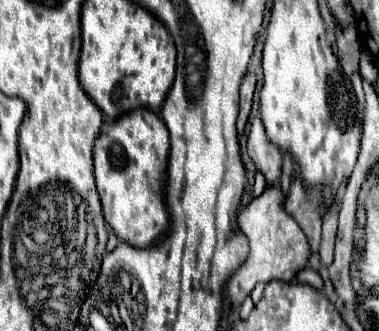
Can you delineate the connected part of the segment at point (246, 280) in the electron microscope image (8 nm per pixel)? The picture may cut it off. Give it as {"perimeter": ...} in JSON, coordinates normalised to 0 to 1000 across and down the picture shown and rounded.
{"perimeter":[[[707,568],[681,598],[670,598],[649,628],[633,634],[623,677],[628,695],[654,719],[660,761],[639,804],[602,840],[591,870],[591,894],[607,906],[612,931],[623,931],[649,894],[660,894],[681,852],[707,858],[718,846],[776,846],[781,828],[807,804],[818,767],[802,701],[792,695],[786,671],[749,634],[749,586],[739,568]]]}

